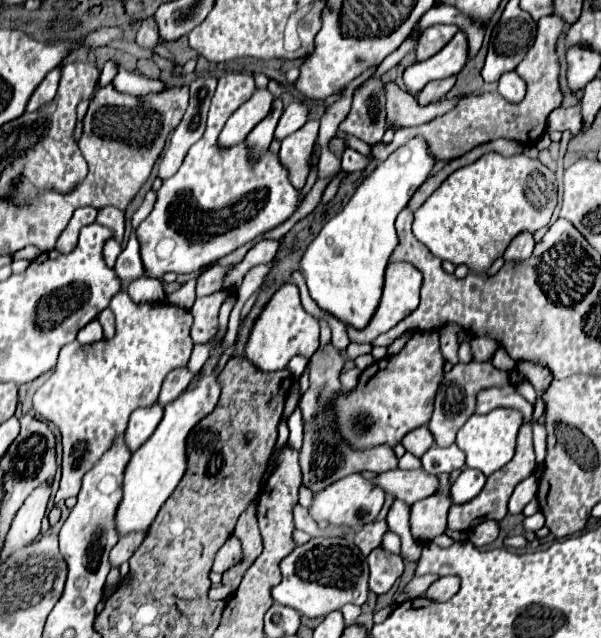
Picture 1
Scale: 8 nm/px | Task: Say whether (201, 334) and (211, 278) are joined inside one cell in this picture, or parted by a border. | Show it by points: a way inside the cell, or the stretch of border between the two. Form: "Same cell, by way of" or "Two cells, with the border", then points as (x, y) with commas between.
Two cells, with the border (196, 298), (203, 298), (203, 296), (214, 294), (215, 292), (218, 292), (222, 289)

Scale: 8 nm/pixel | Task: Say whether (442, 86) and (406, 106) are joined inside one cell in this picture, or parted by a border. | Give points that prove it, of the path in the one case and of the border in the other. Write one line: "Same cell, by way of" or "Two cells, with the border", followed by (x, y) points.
Two cells, with the border (415, 96), (420, 107), (427, 107), (429, 104), (438, 102), (449, 95)

